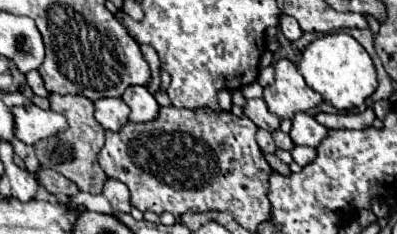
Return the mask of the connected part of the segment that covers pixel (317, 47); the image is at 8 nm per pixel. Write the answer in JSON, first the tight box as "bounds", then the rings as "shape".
{"bounds":[299,32,377,110],"shape":[[[345,32],[325,34],[311,42],[301,56],[299,72],[305,78],[307,86],[315,92],[323,94],[325,102],[331,102],[337,110],[351,110],[363,106],[363,102],[375,92],[377,88],[377,72],[373,60],[365,52],[365,48]]]}

